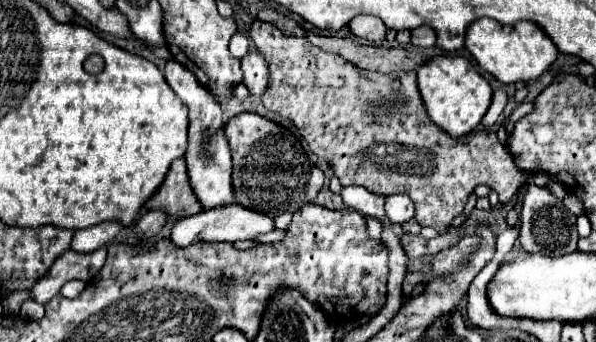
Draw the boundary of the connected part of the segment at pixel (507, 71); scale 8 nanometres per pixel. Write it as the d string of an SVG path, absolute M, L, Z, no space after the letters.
M476 19L466 31L466 47L478 61L480 69L492 73L500 83L518 83L540 77L558 57L558 47L534 21L502 25L494 19Z

